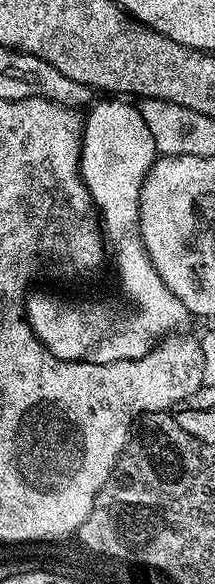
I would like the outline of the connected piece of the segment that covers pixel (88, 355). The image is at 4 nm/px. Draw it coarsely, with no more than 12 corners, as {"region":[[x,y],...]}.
{"region":[[130,100],[85,113],[79,173],[127,306],[34,292],[57,359],[144,357],[189,320],[139,230],[157,156]]}

